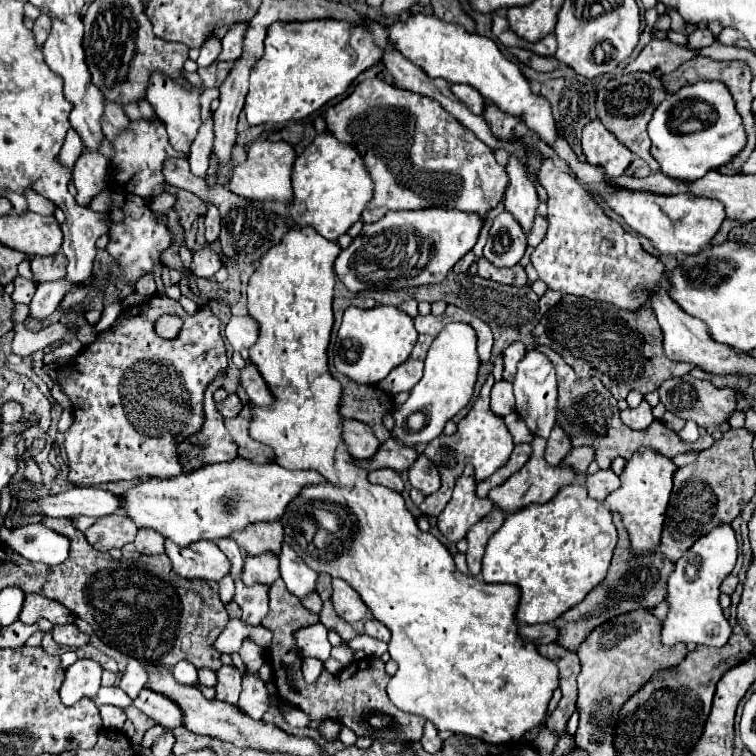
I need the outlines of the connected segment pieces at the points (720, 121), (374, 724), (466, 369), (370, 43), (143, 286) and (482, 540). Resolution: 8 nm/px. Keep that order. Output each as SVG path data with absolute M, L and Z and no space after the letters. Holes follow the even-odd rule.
M721 80L695 82L675 94L669 94L653 112L649 122L649 138L651 156L659 162L661 172L669 178L689 182L705 176L709 170L725 166L747 144L747 134L741 116L735 110L735 100ZM673 106L681 106L681 110L689 108L691 112L687 112L687 120L671 118Z
M277 578L277 582L271 584L269 590L269 612L263 618L263 626L273 632L273 642L265 652L265 658L271 662L275 686L279 690L279 698L287 704L297 706L303 710L311 722L315 720L337 720L343 726L351 728L357 736L369 736L373 740L385 740L385 742L417 742L423 734L425 718L419 718L415 714L405 714L399 708L395 708L385 692L387 686L387 672L381 658L365 658L361 662L353 662L351 666L343 668L339 674L331 674L323 670L319 680L315 684L307 684L301 676L301 656L299 648L295 644L295 632L303 626L317 624L319 616L305 610L299 602L299 598L291 596L287 588L283 586L283 580ZM371 662L371 666L369 666Z
M461 322L447 324L437 334L437 338L433 340L433 344L429 348L429 354L425 358L423 378L415 384L407 402L393 410L393 418L395 418L395 428L391 432L393 438L401 440L407 446L421 446L421 444L427 444L433 438L437 438L443 432L445 422L451 420L457 412L461 412L469 404L475 382L477 382L479 366L481 366L481 362L477 356L475 330L471 330L469 324L461 324ZM413 412L423 412L427 416L427 422L419 432L411 432L407 426L407 418Z
M309 20L309 22L275 22L265 38L265 54L251 70L251 86L245 100L249 124L301 120L325 106L329 100L345 94L351 82L365 70L383 62L383 48L375 44L367 24L349 24L345 20Z
M146 274L145 276L141 277L135 285L136 293L143 296L156 293L157 287L153 279L152 274Z
M493 510L491 514L487 514L487 518L479 520L467 534L467 566L469 566L469 574L477 576L481 572L481 558L483 558L483 550L487 540L503 526L505 514L501 510Z

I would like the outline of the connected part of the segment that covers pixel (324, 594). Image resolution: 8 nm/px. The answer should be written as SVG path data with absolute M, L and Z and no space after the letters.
M319 574L317 592L319 592L321 600L329 600L331 598L331 576L329 574Z

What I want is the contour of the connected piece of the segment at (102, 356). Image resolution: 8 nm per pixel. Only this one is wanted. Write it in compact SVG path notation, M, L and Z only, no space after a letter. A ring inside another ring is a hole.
M153 296L149 302L145 304L137 304L137 306L129 306L125 308L119 318L113 322L111 328L107 328L105 332L99 332L95 342L83 346L83 350L67 364L61 368L47 368L43 366L43 372L55 382L59 384L59 388L63 390L65 396L69 396L71 404L73 404L73 424L71 428L65 432L65 452L67 452L67 460L69 460L69 482L73 482L75 486L97 486L103 482L117 482L117 480L145 480L145 478L153 478L153 476L179 476L181 464L179 464L179 454L177 454L177 444L183 442L185 438L189 438L191 434L195 434L197 430L201 430L203 426L203 394L207 390L207 386L227 368L227 356L225 356L225 344L223 338L219 334L219 320L217 316L209 310L209 308L199 308L195 314L187 314L181 304L177 300L165 298L165 296ZM161 314L177 314L183 320L183 328L181 334L175 340L163 340L155 334L153 330L153 322L161 316Z

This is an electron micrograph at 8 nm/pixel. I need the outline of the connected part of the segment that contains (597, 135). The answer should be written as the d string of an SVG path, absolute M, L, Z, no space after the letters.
M593 120L583 128L581 148L587 162L601 166L607 178L621 176L633 162L633 154L627 146L623 146L599 120Z

